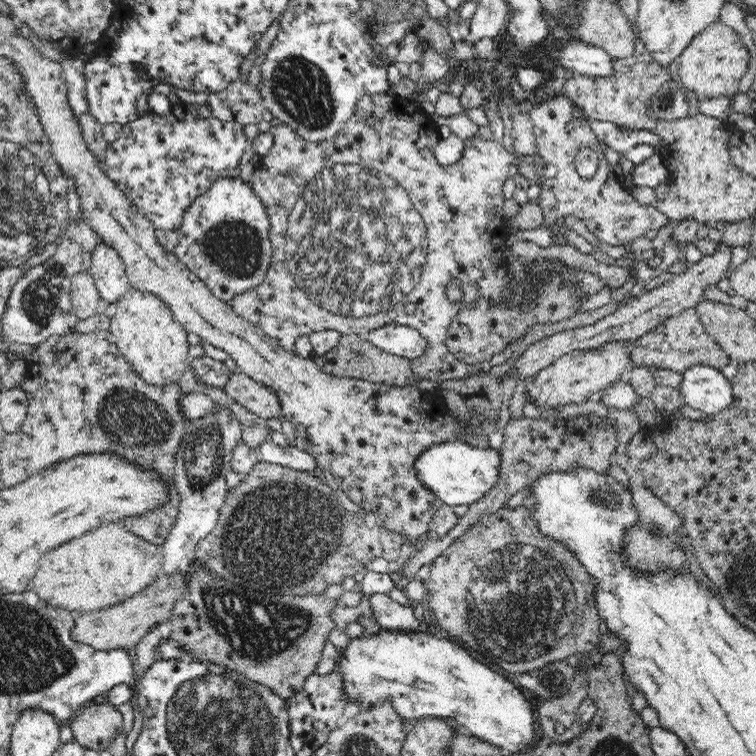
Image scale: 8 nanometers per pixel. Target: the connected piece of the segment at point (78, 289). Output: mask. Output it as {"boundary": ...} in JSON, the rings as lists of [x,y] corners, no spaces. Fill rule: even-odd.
{"boundary":[[[80,271],[75,274],[71,282],[72,310],[79,320],[86,320],[96,314],[98,308],[99,290],[90,274]]]}

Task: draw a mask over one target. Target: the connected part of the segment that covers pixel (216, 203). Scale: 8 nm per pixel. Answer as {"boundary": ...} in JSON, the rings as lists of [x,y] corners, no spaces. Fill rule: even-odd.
{"boundary":[[[226,177],[218,179],[186,210],[182,218],[182,226],[178,228],[180,244],[174,253],[208,288],[226,303],[232,298],[248,292],[264,282],[266,272],[272,264],[274,245],[269,237],[270,219],[266,213],[264,202],[254,193],[253,188],[242,177]]]}

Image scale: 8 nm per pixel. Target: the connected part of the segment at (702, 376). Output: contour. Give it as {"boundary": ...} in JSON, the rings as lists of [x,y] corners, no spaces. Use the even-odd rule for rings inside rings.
{"boundary":[[[690,366],[682,373],[680,390],[688,406],[716,415],[734,406],[732,383],[713,366]]]}

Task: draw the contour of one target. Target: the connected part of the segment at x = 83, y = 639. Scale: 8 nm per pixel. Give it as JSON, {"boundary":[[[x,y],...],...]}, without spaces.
{"boundary":[[[184,572],[173,575],[170,578],[160,576],[153,585],[148,587],[146,593],[136,594],[118,605],[98,610],[98,612],[86,612],[74,620],[70,629],[70,638],[74,642],[91,646],[94,650],[110,652],[110,650],[125,650],[131,652],[147,633],[148,627],[154,623],[160,624],[163,620],[171,618],[174,604],[178,598],[186,592]]]}

